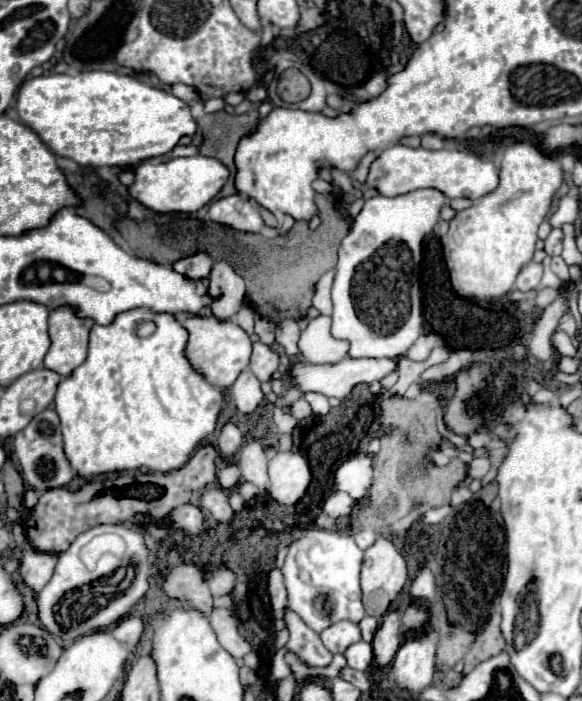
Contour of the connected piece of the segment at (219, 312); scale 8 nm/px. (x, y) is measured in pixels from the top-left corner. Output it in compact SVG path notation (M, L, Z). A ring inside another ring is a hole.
M216 262L210 272L208 292L212 296L222 296L210 306L210 310L220 320L226 320L242 308L246 286L242 276L238 276L238 272L234 272L234 268L230 268L228 262Z

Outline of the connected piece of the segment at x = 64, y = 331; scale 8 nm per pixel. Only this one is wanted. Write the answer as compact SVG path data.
M58 306L50 312L52 346L44 358L44 366L68 376L86 360L88 336L94 320L80 318L72 306Z

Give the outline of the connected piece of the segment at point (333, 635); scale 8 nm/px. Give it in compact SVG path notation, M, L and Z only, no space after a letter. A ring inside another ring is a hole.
M342 620L342 622L336 622L330 628L326 628L320 634L320 638L332 654L338 654L338 652L346 652L346 648L350 648L350 644L356 644L358 640L362 640L362 632L356 622Z

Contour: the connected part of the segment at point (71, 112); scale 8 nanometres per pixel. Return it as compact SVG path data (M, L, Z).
M88 70L78 72L74 76L68 74L52 74L30 78L18 90L16 110L50 150L58 156L72 158L80 166L136 166L144 160L164 156L178 146L180 138L194 136L198 132L198 122L194 120L188 104L168 90L154 88L136 76L116 74L104 70Z

